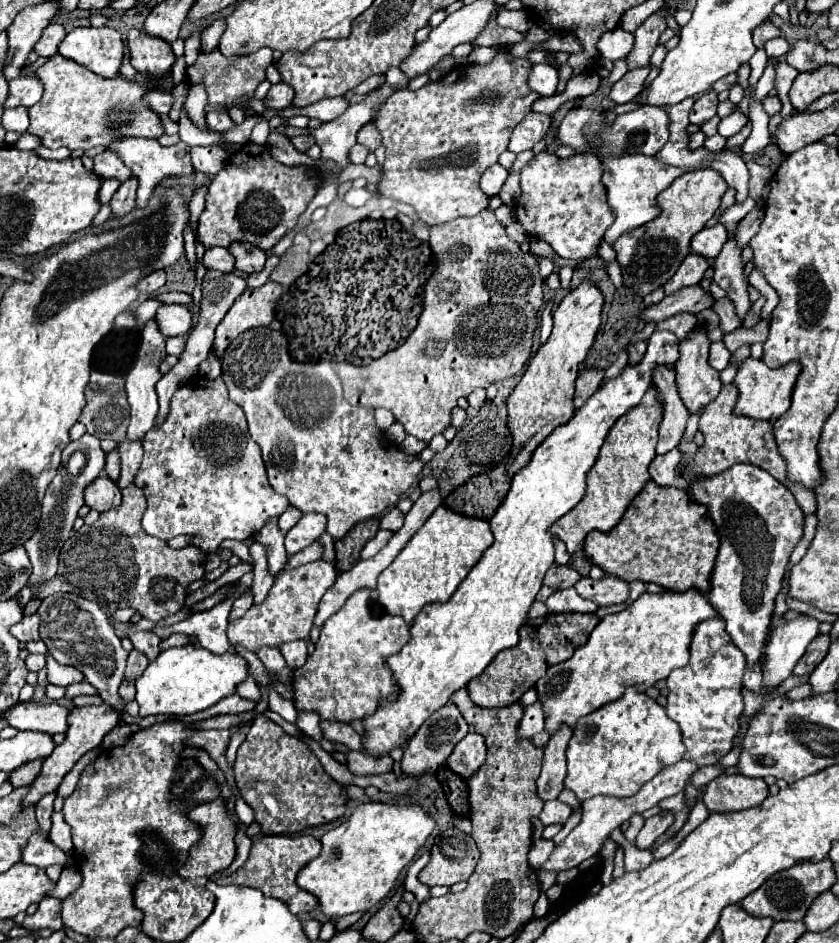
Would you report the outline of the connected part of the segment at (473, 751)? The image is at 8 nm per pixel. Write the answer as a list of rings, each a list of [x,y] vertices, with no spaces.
[[[468,734],[448,758],[448,766],[454,774],[468,780],[486,760],[486,746],[480,734]]]

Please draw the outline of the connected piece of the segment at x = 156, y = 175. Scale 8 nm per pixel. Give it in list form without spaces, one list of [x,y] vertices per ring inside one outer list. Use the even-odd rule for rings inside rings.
[[[124,138],[124,140],[116,140],[110,146],[114,152],[120,154],[120,158],[124,160],[124,164],[134,172],[134,176],[138,178],[138,196],[136,196],[136,206],[144,208],[152,196],[152,190],[170,176],[180,176],[186,178],[194,172],[192,160],[190,160],[190,146],[184,142],[178,142],[170,148],[158,144],[158,140],[150,140],[150,138]]]

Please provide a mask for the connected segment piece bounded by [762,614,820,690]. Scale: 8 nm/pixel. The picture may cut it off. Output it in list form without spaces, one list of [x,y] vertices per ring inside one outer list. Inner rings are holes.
[[[800,614],[796,620],[786,620],[782,626],[772,630],[766,646],[766,656],[762,660],[762,686],[766,690],[778,688],[792,674],[808,644],[818,636],[818,626],[820,620],[808,614]]]

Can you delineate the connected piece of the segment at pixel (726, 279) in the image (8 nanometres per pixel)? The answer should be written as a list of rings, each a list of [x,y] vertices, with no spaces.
[[[736,228],[732,230],[732,238],[728,238],[728,242],[724,244],[724,250],[714,260],[714,282],[728,292],[728,298],[736,304],[736,314],[744,318],[750,308],[750,300],[742,250],[736,242]]]

